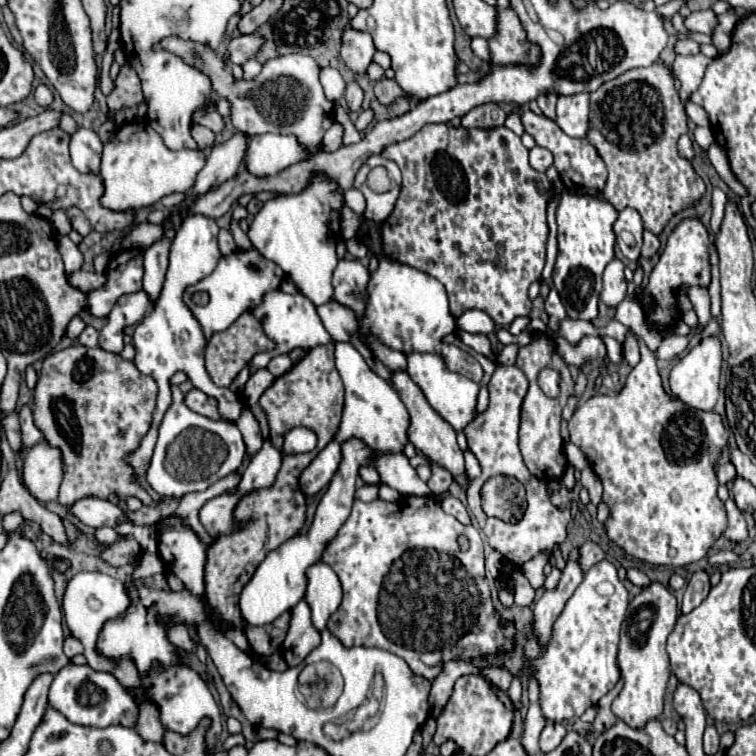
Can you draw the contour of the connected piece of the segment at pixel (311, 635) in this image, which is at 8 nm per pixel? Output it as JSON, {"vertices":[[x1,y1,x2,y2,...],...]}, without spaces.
{"vertices":[[302,599,290,611,290,629,282,645,282,657,286,659,288,667,296,667,318,645,320,645,320,633,314,629,310,621,308,603]]}

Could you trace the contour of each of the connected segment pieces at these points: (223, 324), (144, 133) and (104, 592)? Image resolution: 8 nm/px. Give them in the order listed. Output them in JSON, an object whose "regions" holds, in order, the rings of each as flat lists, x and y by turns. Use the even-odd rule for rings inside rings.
{"regions":[[[256,249,236,251,236,253,222,257,218,267,208,277,204,277,200,283,188,287,184,293,184,301,192,309,196,319,200,321,206,339,210,339,212,333,228,329,244,311,252,311,256,305,260,305,264,293,280,287,282,277,284,277,284,271,276,263,264,259],[250,267,256,267,256,269,250,269],[200,291,206,291,210,295,210,301,206,305,196,305,192,299,192,295]],[[126,123,120,129,116,129,116,137,104,145,104,153,102,153,102,167,100,167,100,175,104,179,104,197,102,197,102,205,112,209,112,211,126,211,126,209,140,209,146,205,154,205,158,203,162,197,170,195,170,193,188,193,194,185,194,179,198,175,198,171,204,167,204,153,202,151,192,151,192,149,182,149,182,151,172,151,164,145,162,137,158,133,154,133,154,129,150,129,148,123]],[[78,573,78,575,74,575,66,587,64,603,62,603,66,625,70,627,72,635,82,641,84,657,86,657,88,665,96,671,110,671,126,687,138,687,140,681,138,681,138,669,134,669,134,661,130,661,130,659,110,661,108,657,102,657,102,653,98,653,98,649,96,649,96,639,98,639,98,633,102,631,104,623,110,619,118,619,122,613,126,613,128,607,130,607,130,595,126,593,124,583,110,577,110,575,102,575,102,573]]]}

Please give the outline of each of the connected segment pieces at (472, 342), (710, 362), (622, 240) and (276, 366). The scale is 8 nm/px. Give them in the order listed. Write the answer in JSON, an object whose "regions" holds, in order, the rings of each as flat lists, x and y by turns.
{"regions":[[[458,329,458,337,460,337,466,345,470,345,474,351,478,351,478,353,490,357,490,359,496,359,494,353,492,353,492,349,490,349,490,341,488,341,486,335,482,335,482,333,466,333,464,329]],[[718,335,704,337,696,347,692,347,672,369,670,373,670,391,674,397,684,401,694,409,710,411,716,405,720,395,720,367,722,367,722,347]],[[624,209,618,213,618,219,614,223,614,235,616,235,616,245,620,251,630,259,638,261,640,259,640,249,642,249,642,219,634,209]],[[278,355,278,357,274,357,274,359,268,363,268,369,270,369,270,373,272,373,274,377,284,375,290,367,292,367,290,355]]]}

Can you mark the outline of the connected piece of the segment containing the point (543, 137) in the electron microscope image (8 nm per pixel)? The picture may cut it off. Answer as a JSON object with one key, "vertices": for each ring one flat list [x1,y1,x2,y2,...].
{"vertices":[[530,109,522,111,522,123,526,133,530,133,536,141,536,145,546,147,554,155,554,167,560,173,560,179,566,187,566,191,576,193,576,195,592,195,592,197,602,197,602,189,606,185,606,165,602,157,598,157,594,145,586,141,586,137,568,137,552,119,546,115,536,115]]}

